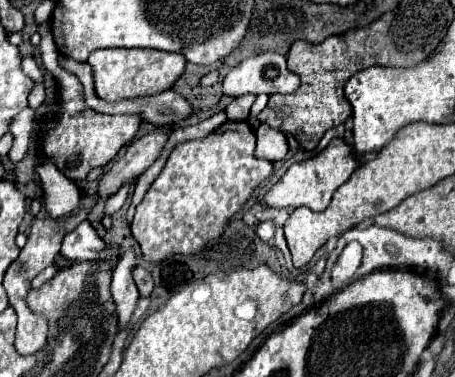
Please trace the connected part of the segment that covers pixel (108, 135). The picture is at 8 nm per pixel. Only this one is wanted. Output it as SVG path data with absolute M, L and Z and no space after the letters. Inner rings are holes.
M49 20L39 24L39 34L41 34L41 58L43 58L43 66L57 78L61 90L59 102L57 102L57 114L53 114L47 122L47 130L45 130L45 142L43 142L43 152L47 156L55 158L57 168L69 178L69 180L83 180L89 170L105 166L107 162L111 162L115 158L115 154L121 150L121 146L129 144L133 140L133 136L139 130L141 118L137 114L131 116L109 116L109 114L99 114L93 112L91 108L85 106L83 102L83 88L79 84L79 80L69 74L67 70L63 70L57 62L57 50L55 50L55 40L51 38L51 24Z

